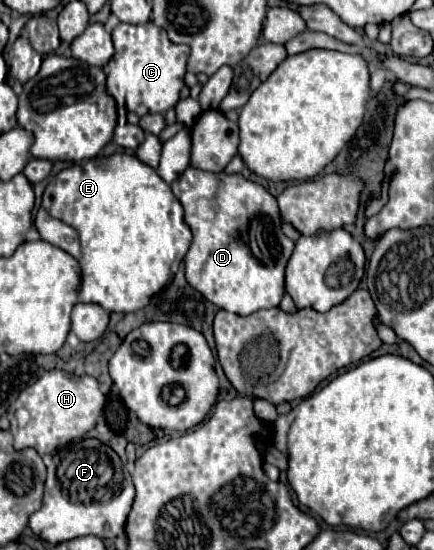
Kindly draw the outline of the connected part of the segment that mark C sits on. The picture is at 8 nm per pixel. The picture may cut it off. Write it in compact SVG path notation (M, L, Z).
M153 21L145 25L119 23L113 29L115 55L109 61L107 71L107 91L113 95L118 106L137 113L139 117L147 113L167 113L177 101L179 91L185 87L185 63L189 57L187 45L175 45L169 41L165 29L157 27Z

